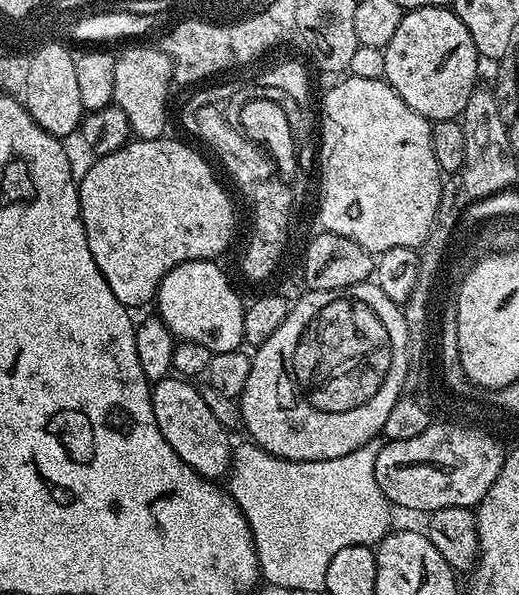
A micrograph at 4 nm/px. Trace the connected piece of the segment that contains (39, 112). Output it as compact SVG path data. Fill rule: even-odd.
M56 42L42 47L28 62L28 71L24 74L22 101L32 119L54 137L63 140L68 134L79 131L86 111L82 104L82 96L78 93L73 51L68 51Z

